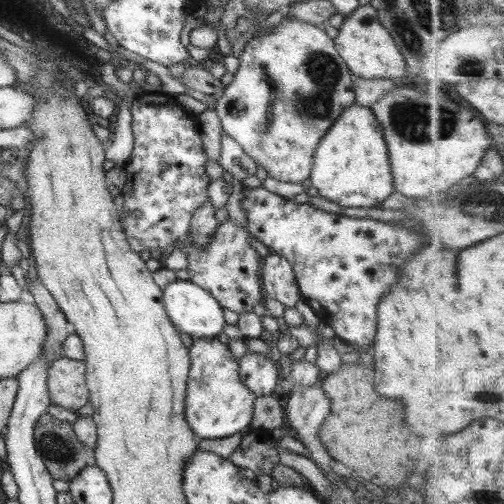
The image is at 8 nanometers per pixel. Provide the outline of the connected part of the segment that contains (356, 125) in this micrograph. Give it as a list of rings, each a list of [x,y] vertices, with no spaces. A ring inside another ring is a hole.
[[[354,103],[342,110],[333,126],[327,129],[327,133],[315,148],[308,176],[311,186],[317,188],[318,196],[335,202],[339,207],[379,208],[381,200],[385,200],[394,191],[383,132],[375,118],[369,108]]]

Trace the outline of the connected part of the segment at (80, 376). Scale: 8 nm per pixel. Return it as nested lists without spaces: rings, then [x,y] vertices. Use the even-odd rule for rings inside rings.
[[[64,357],[50,363],[46,378],[50,404],[76,413],[89,398],[85,386],[85,364]]]

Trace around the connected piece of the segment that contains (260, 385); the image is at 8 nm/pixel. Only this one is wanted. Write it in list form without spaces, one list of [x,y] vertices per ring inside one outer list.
[[[246,352],[238,360],[239,380],[256,397],[273,395],[279,369],[271,359]]]

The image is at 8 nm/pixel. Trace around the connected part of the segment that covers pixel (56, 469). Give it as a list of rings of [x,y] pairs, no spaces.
[[[45,412],[37,419],[32,437],[36,456],[43,461],[52,479],[64,480],[68,483],[82,468],[96,465],[94,450],[77,440],[69,422],[61,422]]]

